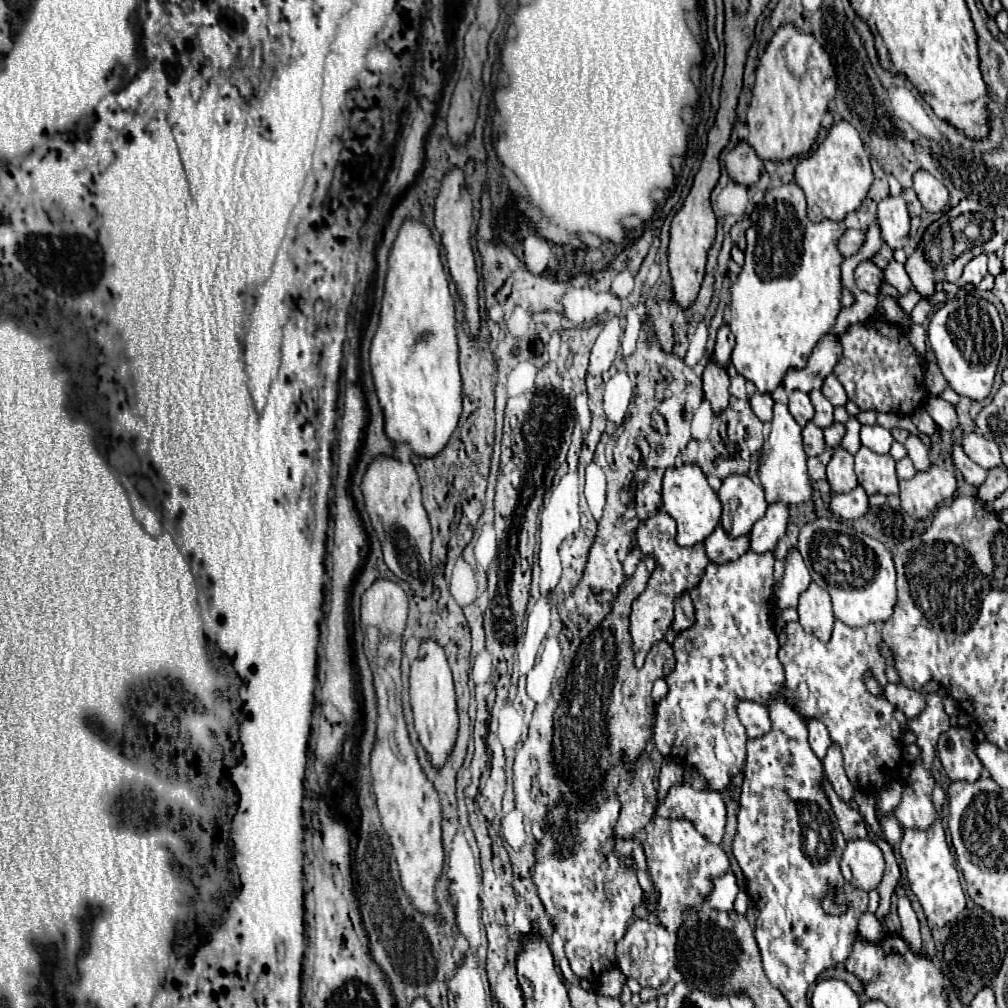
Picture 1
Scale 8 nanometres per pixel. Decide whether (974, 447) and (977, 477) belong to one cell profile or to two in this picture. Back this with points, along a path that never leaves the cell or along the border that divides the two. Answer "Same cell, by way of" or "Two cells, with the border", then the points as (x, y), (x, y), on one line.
Two cells, with the border (961, 443), (965, 454), (973, 462), (988, 469)

